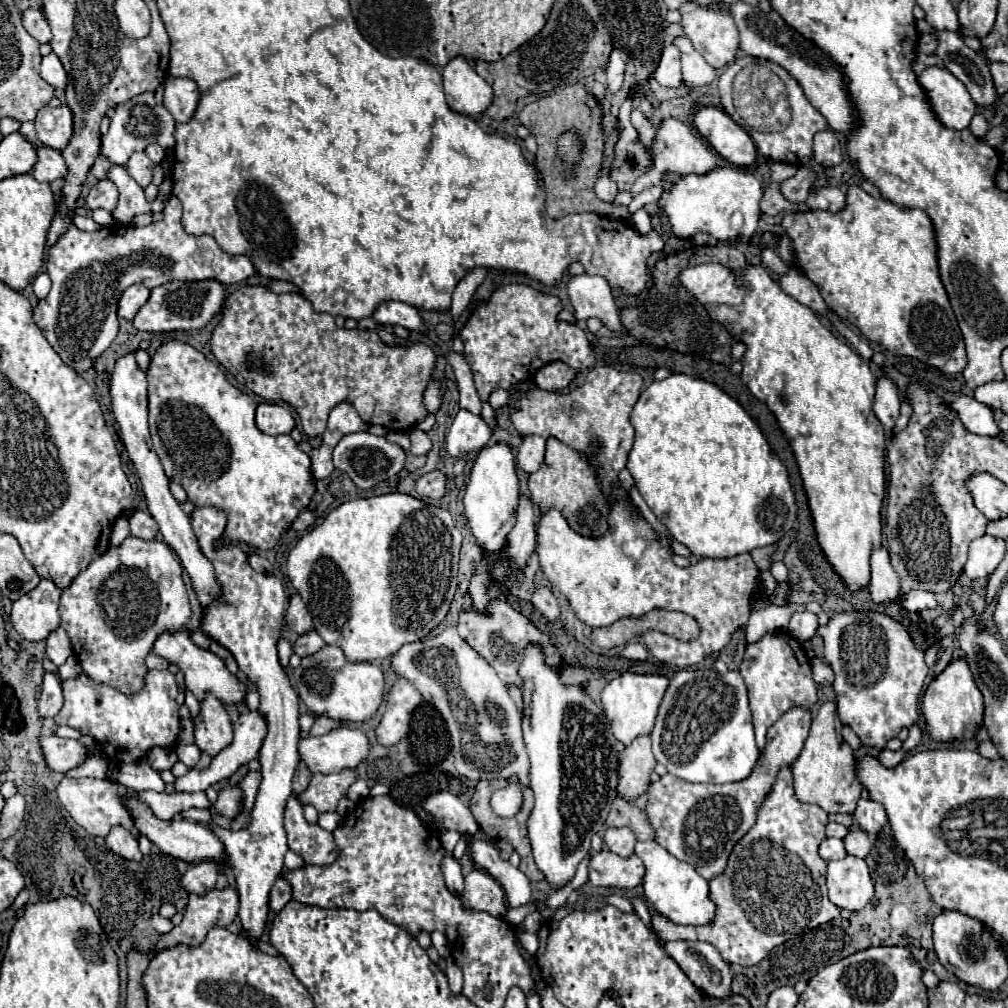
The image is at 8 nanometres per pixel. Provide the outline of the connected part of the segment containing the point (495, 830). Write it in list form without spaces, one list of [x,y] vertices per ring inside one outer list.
[[[503,779],[479,781],[477,787],[475,787],[475,793],[473,793],[473,799],[471,799],[471,813],[473,813],[477,825],[483,829],[485,835],[489,835],[489,837],[493,837],[493,839],[505,839],[507,843],[511,843],[511,845],[515,847],[515,851],[521,855],[521,865],[519,865],[519,869],[521,869],[529,879],[539,881],[539,879],[543,879],[543,875],[541,875],[541,871],[537,869],[537,865],[535,865],[535,861],[533,861],[533,855],[531,855],[531,843],[529,843],[529,839],[527,839],[527,819],[529,819],[531,809],[533,809],[533,793],[531,793],[531,789],[523,789],[525,801],[523,801],[523,807],[521,807],[519,815],[515,815],[515,817],[511,817],[511,819],[499,819],[499,817],[491,811],[489,799],[491,799],[491,791],[503,787],[503,783],[505,783]]]

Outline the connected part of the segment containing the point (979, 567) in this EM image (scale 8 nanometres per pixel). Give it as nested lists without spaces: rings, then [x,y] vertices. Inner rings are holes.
[[[983,535],[969,545],[969,559],[965,565],[965,575],[969,579],[989,577],[1001,559],[1005,557],[1005,539]]]

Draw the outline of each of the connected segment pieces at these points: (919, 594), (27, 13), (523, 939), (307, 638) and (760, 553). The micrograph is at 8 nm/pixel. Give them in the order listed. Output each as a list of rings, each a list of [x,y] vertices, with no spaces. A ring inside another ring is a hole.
[[[911,589],[909,593],[899,595],[897,603],[903,605],[907,611],[925,611],[925,609],[937,607],[935,595],[929,593],[929,591],[921,591],[921,589]]]
[[[25,9],[23,11],[23,27],[29,31],[29,35],[33,35],[39,43],[49,43],[51,41],[51,29],[47,25],[47,21],[43,19],[39,9]]]
[[[517,927],[517,929],[519,929],[517,939],[519,939],[521,947],[527,949],[531,955],[535,955],[535,951],[537,951],[537,935],[535,933],[529,933],[529,931],[523,931],[521,927]]]
[[[309,631],[307,635],[301,635],[295,645],[293,645],[293,651],[299,655],[299,657],[309,657],[309,655],[315,655],[319,649],[325,647],[325,641],[321,639],[321,635],[317,631]]]
[[[769,545],[769,547],[761,547],[761,549],[755,549],[755,551],[751,551],[751,557],[753,557],[753,561],[755,561],[755,565],[761,569],[761,571],[765,571],[765,569],[769,569],[769,557],[767,555],[771,555],[775,551],[775,545]]]

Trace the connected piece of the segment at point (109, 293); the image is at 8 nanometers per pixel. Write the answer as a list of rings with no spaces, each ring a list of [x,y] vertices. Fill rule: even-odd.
[[[173,195],[163,209],[163,215],[165,215],[163,221],[159,223],[151,223],[147,227],[113,225],[113,227],[105,227],[95,233],[69,227],[69,231],[59,237],[59,243],[49,249],[47,273],[51,277],[51,291],[47,299],[39,301],[39,305],[33,309],[33,319],[41,327],[51,347],[59,353],[59,357],[71,369],[85,371],[93,367],[95,357],[101,355],[111,345],[111,341],[117,337],[117,331],[119,331],[117,307],[119,307],[119,299],[123,291],[129,285],[143,283],[145,287],[153,289],[169,281],[201,281],[201,279],[219,279],[221,283],[231,285],[231,283],[241,283],[257,273],[251,257],[231,255],[223,251],[211,235],[195,237],[195,235],[185,233],[181,225],[181,211],[183,211],[181,201]]]

